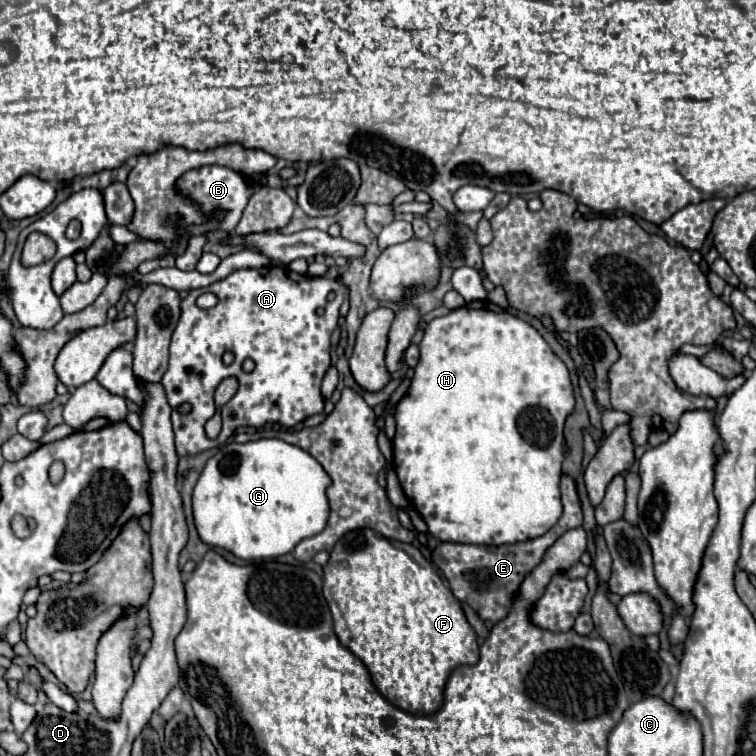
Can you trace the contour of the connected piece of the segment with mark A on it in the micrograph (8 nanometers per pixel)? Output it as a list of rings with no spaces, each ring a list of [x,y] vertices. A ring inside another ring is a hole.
[[[279,267],[237,269],[205,289],[189,291],[181,301],[181,319],[171,339],[169,367],[161,379],[172,408],[177,455],[187,457],[219,447],[237,427],[263,427],[265,423],[293,427],[307,417],[321,413],[321,381],[331,365],[329,337],[337,327],[343,299],[345,285],[341,281],[325,277],[311,279]],[[205,291],[219,295],[219,303],[213,309],[199,309],[195,305],[195,299]],[[331,291],[335,293],[335,299],[327,301]],[[319,307],[325,307],[323,315],[317,315]],[[225,351],[235,355],[231,365],[225,365],[221,359]],[[247,357],[255,361],[251,373],[241,369],[241,363]],[[225,377],[237,377],[239,391],[229,401],[229,413],[225,415],[221,435],[209,439],[205,435],[205,423],[215,415],[213,391]],[[183,403],[191,405],[189,413],[177,411]]]

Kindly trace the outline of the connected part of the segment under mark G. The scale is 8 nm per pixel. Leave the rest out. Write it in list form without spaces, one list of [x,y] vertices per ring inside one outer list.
[[[259,439],[249,443],[229,443],[221,447],[205,465],[193,491],[193,517],[203,543],[231,551],[235,557],[251,561],[291,553],[293,547],[323,531],[327,525],[327,485],[331,477],[303,449],[283,439]]]

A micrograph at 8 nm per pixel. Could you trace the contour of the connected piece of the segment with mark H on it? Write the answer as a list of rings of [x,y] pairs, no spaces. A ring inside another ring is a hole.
[[[477,301],[467,303],[459,309],[449,311],[443,317],[437,317],[427,323],[423,341],[419,343],[419,363],[415,367],[415,375],[411,379],[411,385],[403,399],[395,407],[395,421],[397,421],[397,433],[393,439],[393,467],[399,477],[399,483],[403,487],[403,493],[407,499],[417,507],[421,517],[425,519],[429,531],[439,541],[459,541],[459,543],[475,543],[475,545],[505,545],[505,543],[517,543],[541,537],[547,533],[561,517],[563,505],[559,495],[559,481],[561,481],[561,463],[563,463],[563,425],[567,415],[575,407],[575,395],[573,395],[573,383],[569,369],[565,363],[551,351],[549,343],[539,335],[535,327],[531,327],[527,321],[507,313],[505,309],[497,307],[489,301]]]

